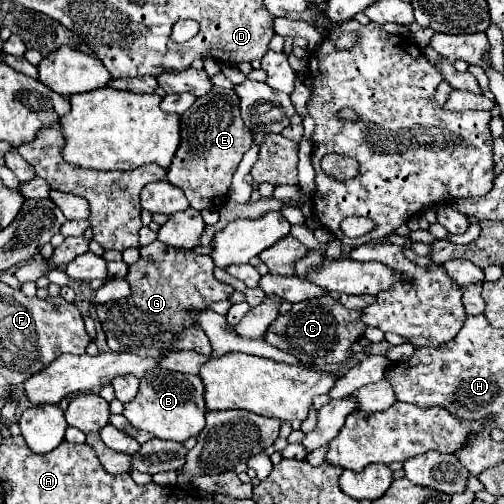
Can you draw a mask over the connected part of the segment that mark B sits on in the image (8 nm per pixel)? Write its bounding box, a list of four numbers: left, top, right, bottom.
[124,368,206,442]

